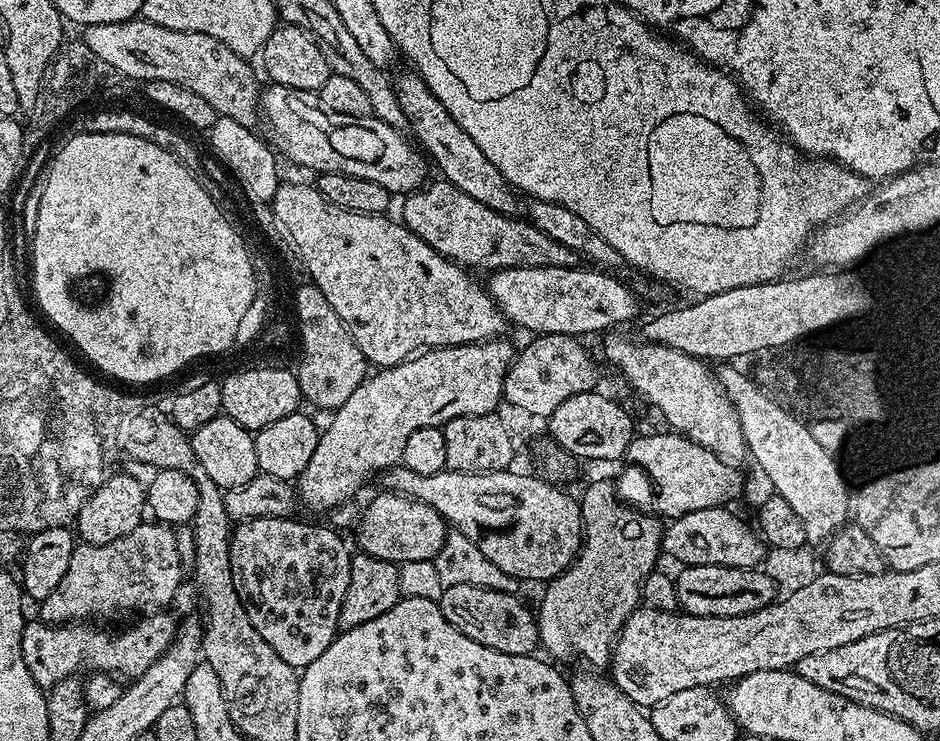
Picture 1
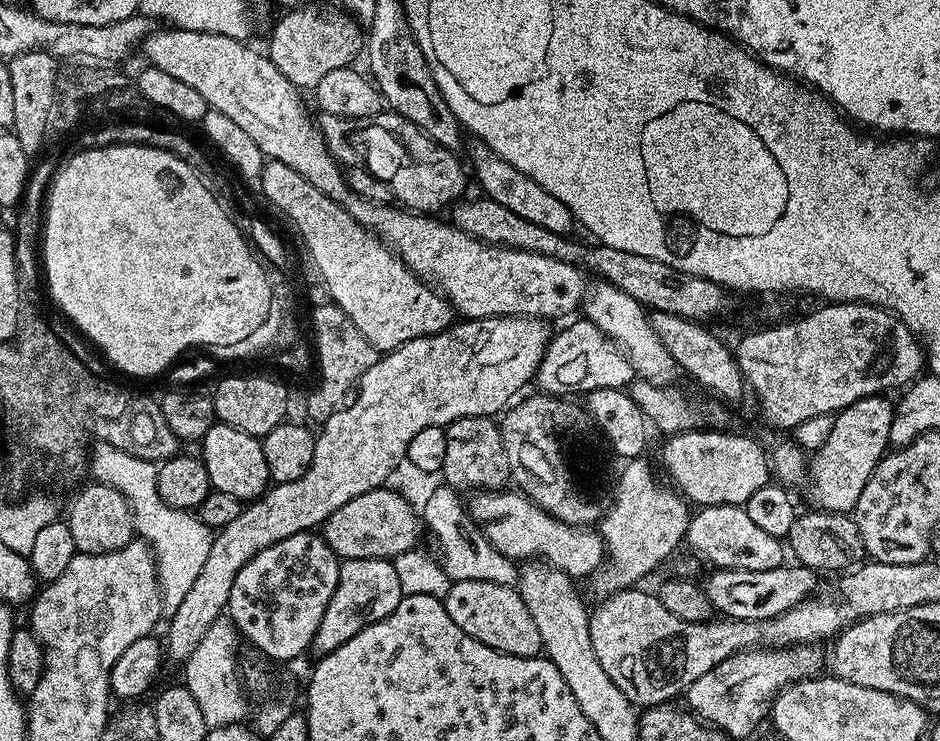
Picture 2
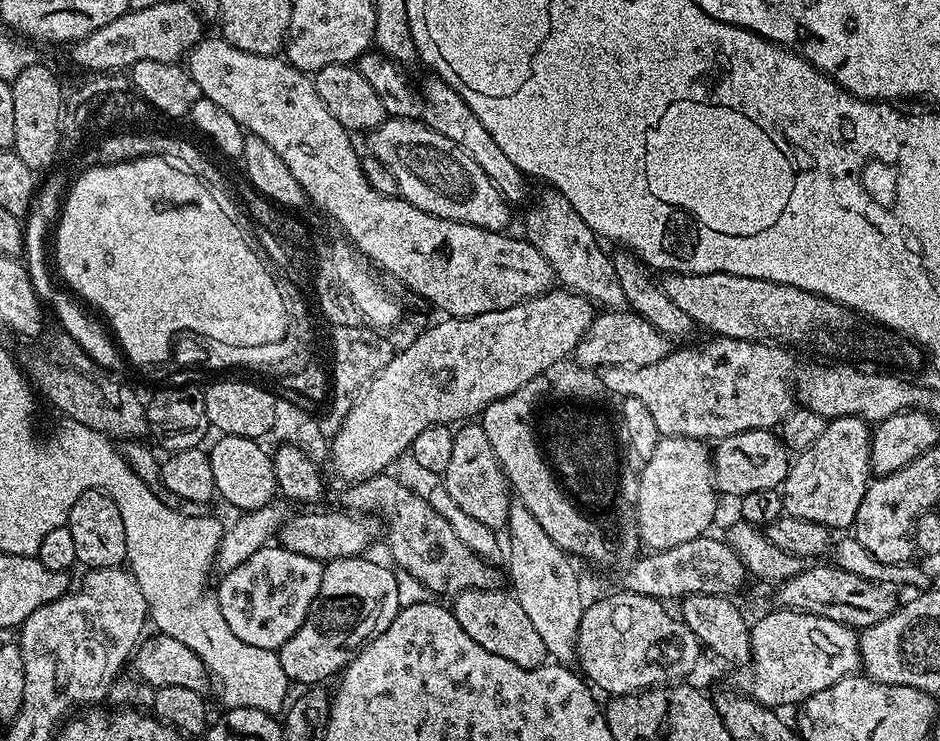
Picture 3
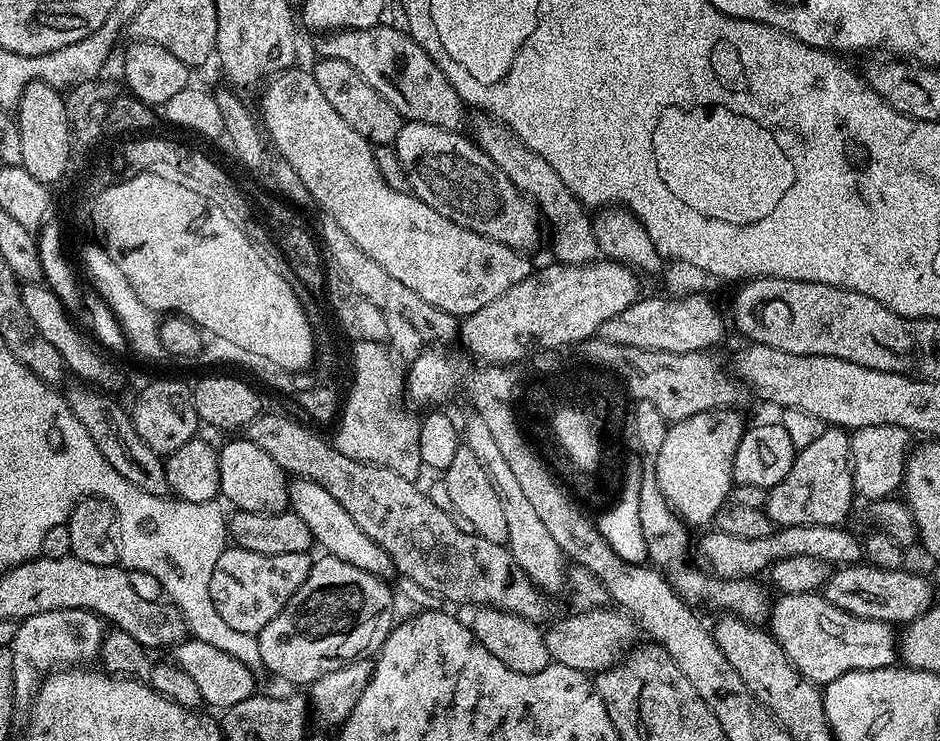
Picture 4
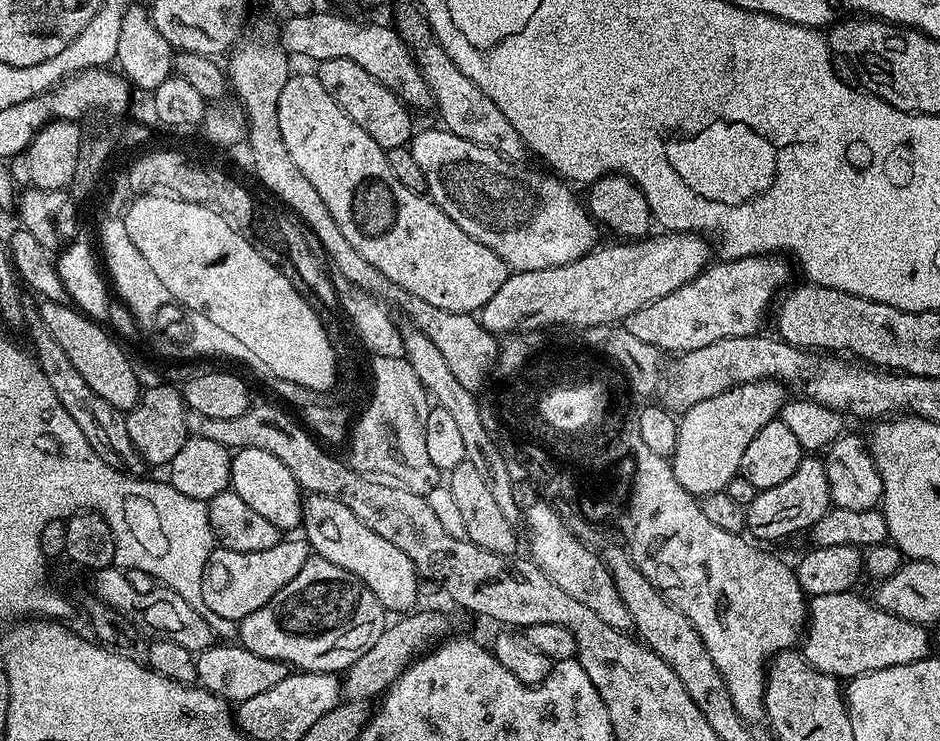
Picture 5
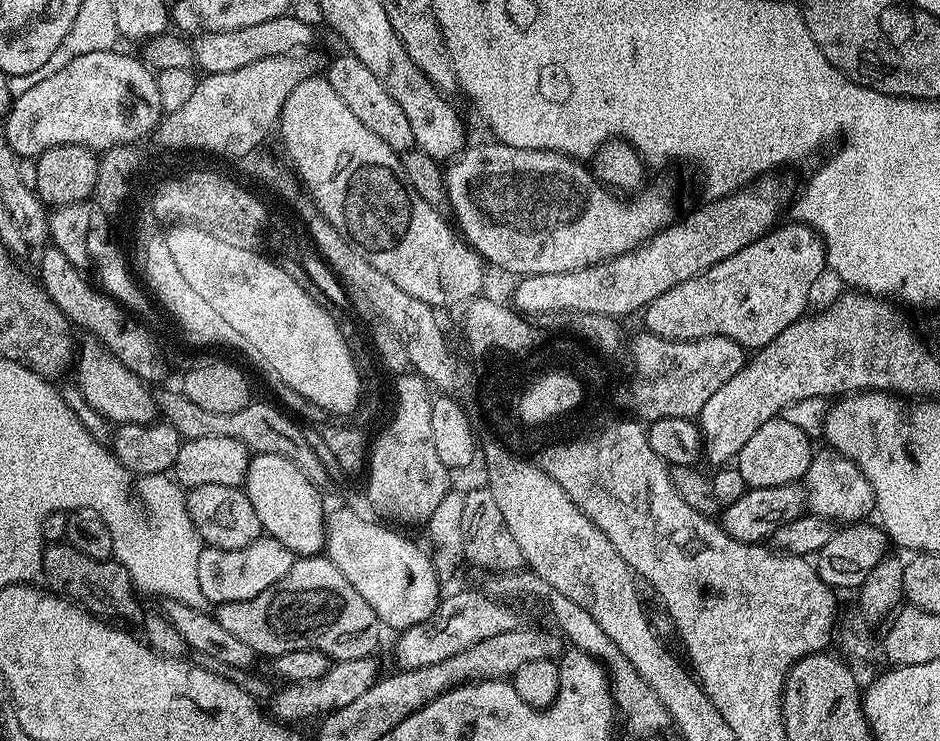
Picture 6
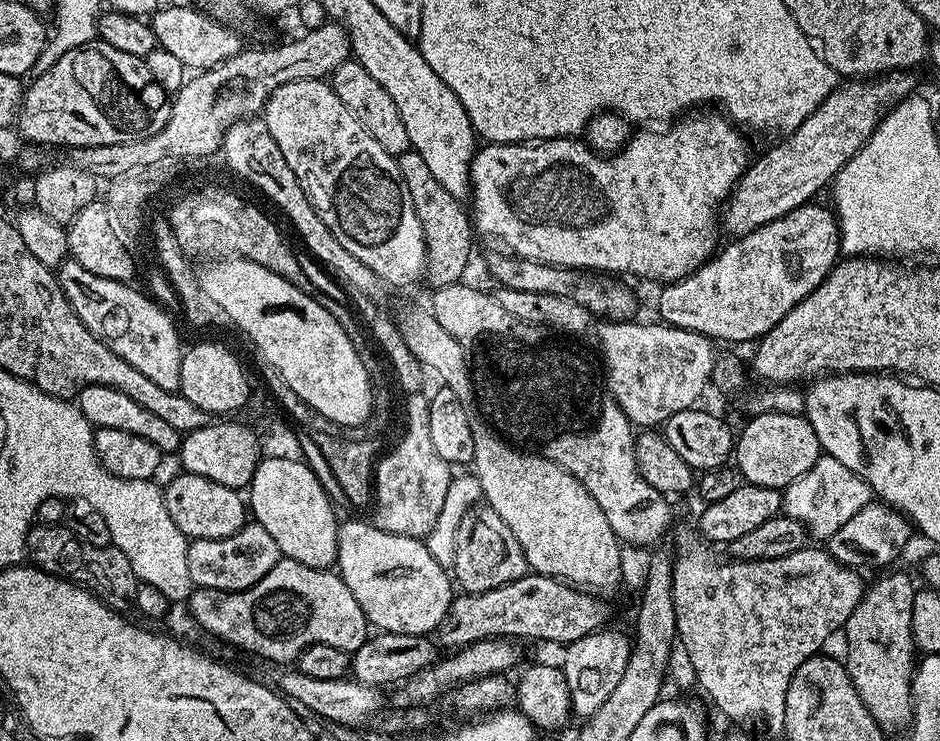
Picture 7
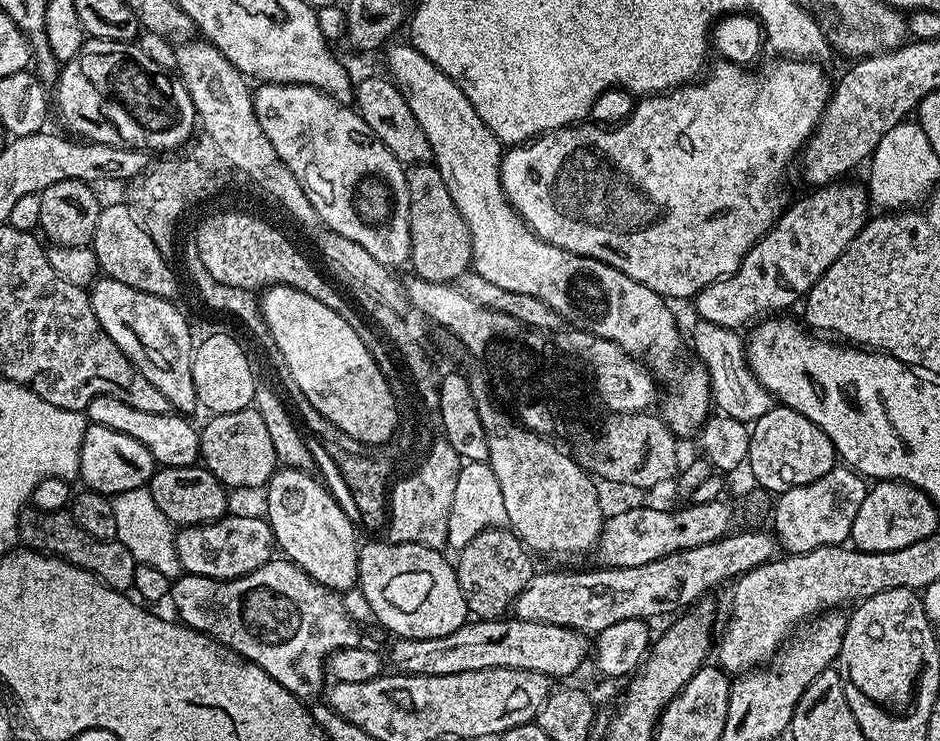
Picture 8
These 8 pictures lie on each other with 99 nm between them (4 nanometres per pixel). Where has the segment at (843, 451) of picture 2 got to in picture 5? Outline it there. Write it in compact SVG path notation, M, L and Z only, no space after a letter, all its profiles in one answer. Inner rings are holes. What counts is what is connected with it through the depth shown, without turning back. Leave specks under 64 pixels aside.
M808 454L801 460L800 468L794 470L790 478L786 478L786 482L778 482L778 486L757 491L754 500L746 507L746 528L749 533L753 532L751 535L757 541L780 540L783 536L794 535L795 532L807 533L814 526L814 522L825 516L831 507L833 503L827 468L819 455Z

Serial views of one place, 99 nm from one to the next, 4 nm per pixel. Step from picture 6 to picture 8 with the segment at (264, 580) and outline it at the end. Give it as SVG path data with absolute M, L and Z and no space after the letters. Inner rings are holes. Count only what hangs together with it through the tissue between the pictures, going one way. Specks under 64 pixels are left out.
M225 514L222 519L209 524L186 524L176 532L176 549L178 550L178 562L184 572L198 574L202 578L214 578L215 580L233 580L242 578L258 566L262 566L267 560L273 559L274 541L272 528L267 519L256 516L232 516Z

